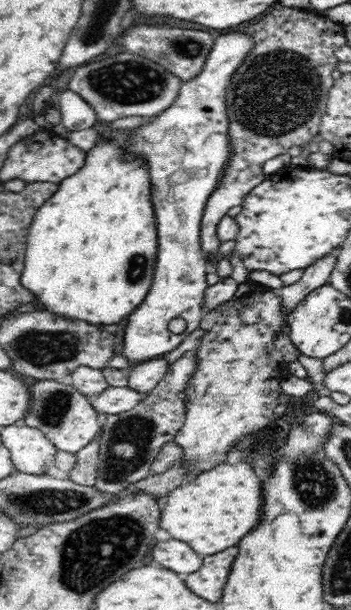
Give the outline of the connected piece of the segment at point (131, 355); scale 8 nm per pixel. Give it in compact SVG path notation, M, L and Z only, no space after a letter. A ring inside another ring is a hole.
M228 33L228 35L220 35L220 37L216 37L214 47L212 47L212 50L208 54L204 67L199 71L199 74L196 75L194 79L181 83L179 96L175 99L174 103L172 103L172 106L156 115L156 117L153 117L154 121L152 121L152 123L150 123L150 121L143 122L137 127L130 129L126 139L121 141L121 143L116 143L120 146L120 158L122 158L122 160L140 158L140 160L148 166L148 177L150 177L150 181L152 181L152 187L150 187L150 202L152 202L152 210L154 210L154 224L156 224L157 255L152 285L150 291L146 294L144 301L127 317L128 325L125 329L123 354L131 361L132 365L134 363L140 363L140 361L146 361L146 359L152 359L152 357L158 355L166 355L168 351L172 351L172 349L174 349L177 345L180 345L180 343L182 343L189 334L199 327L200 322L202 321L204 314L203 303L205 291L209 285L207 282L207 259L201 245L201 223L208 198L211 198L211 195L219 188L221 179L223 178L223 175L227 170L227 165L231 160L231 153L233 152L233 149L231 148L231 136L229 135L229 118L227 115L228 85L231 83L234 72L242 63L245 55L248 55L248 52L252 50L252 47L252 39L246 35L242 35L242 33ZM176 317L180 317L180 319L184 319L184 321L186 321L186 328L180 334L174 334L168 330L168 323L170 323L172 319L176 319Z

